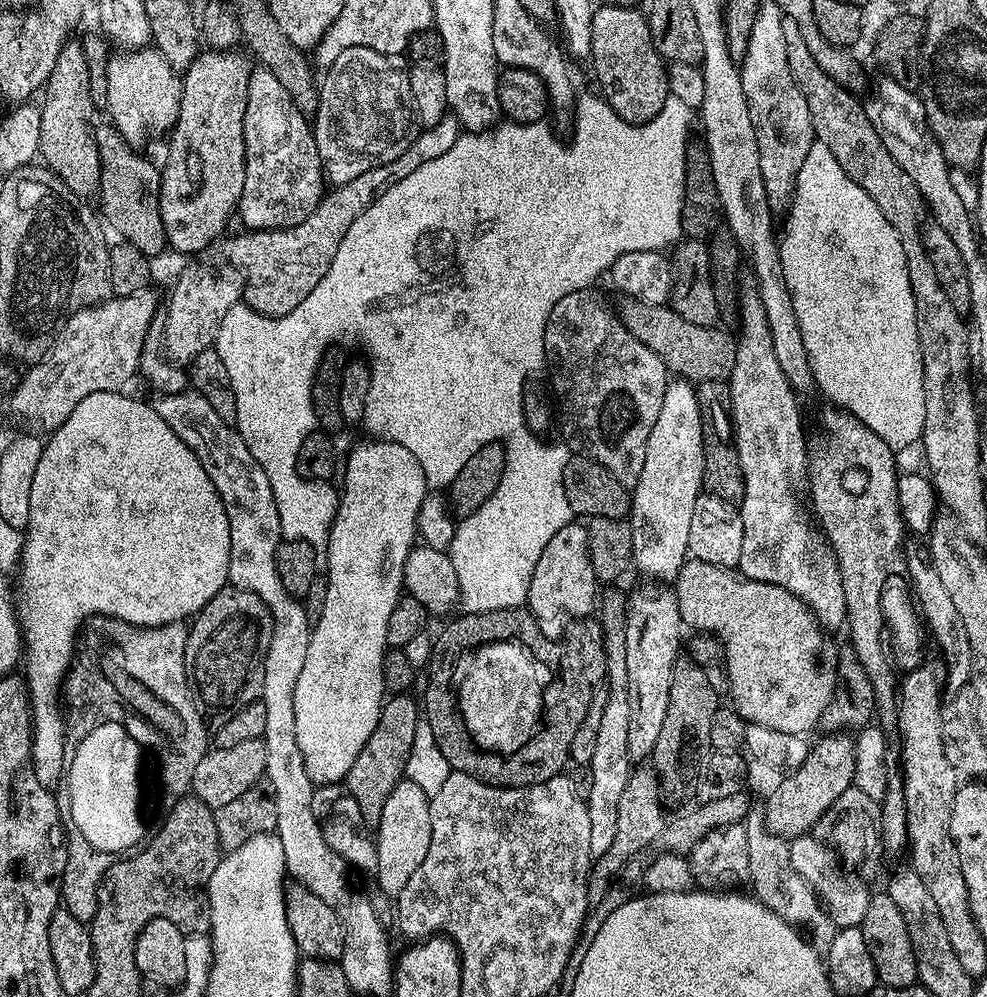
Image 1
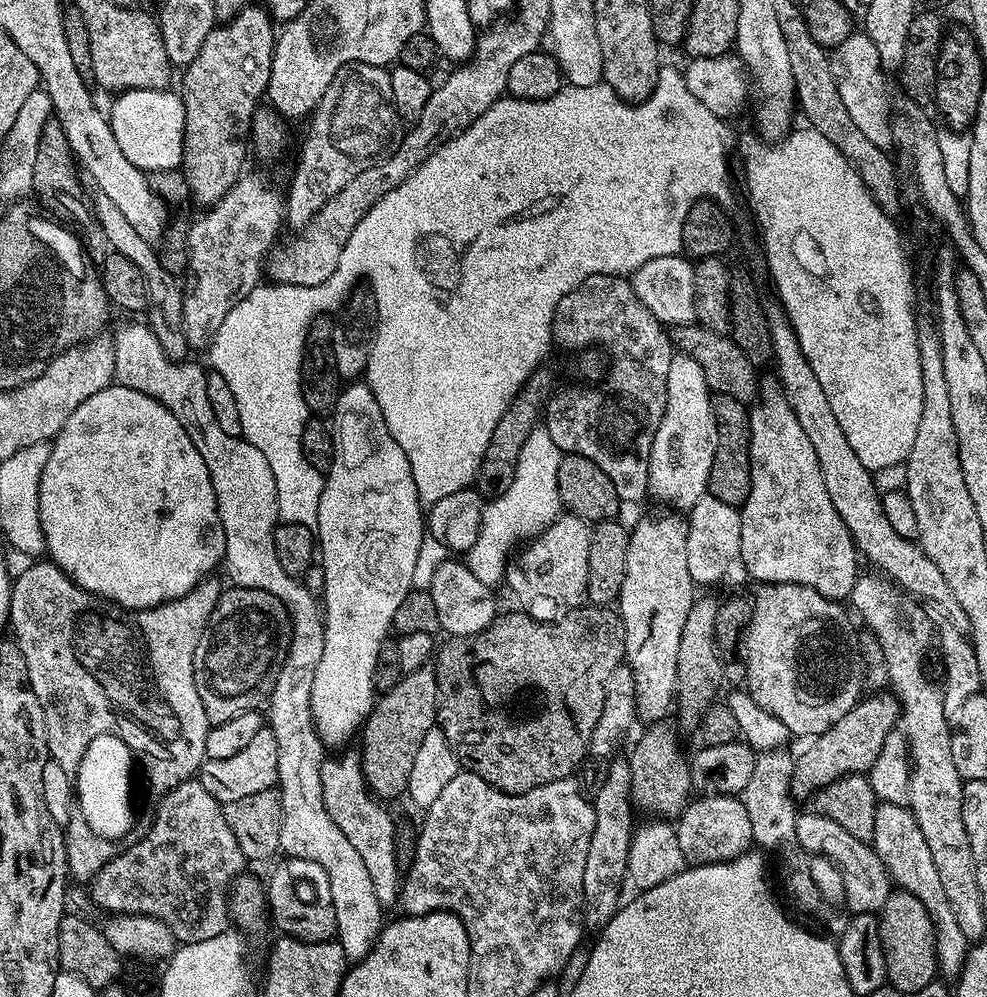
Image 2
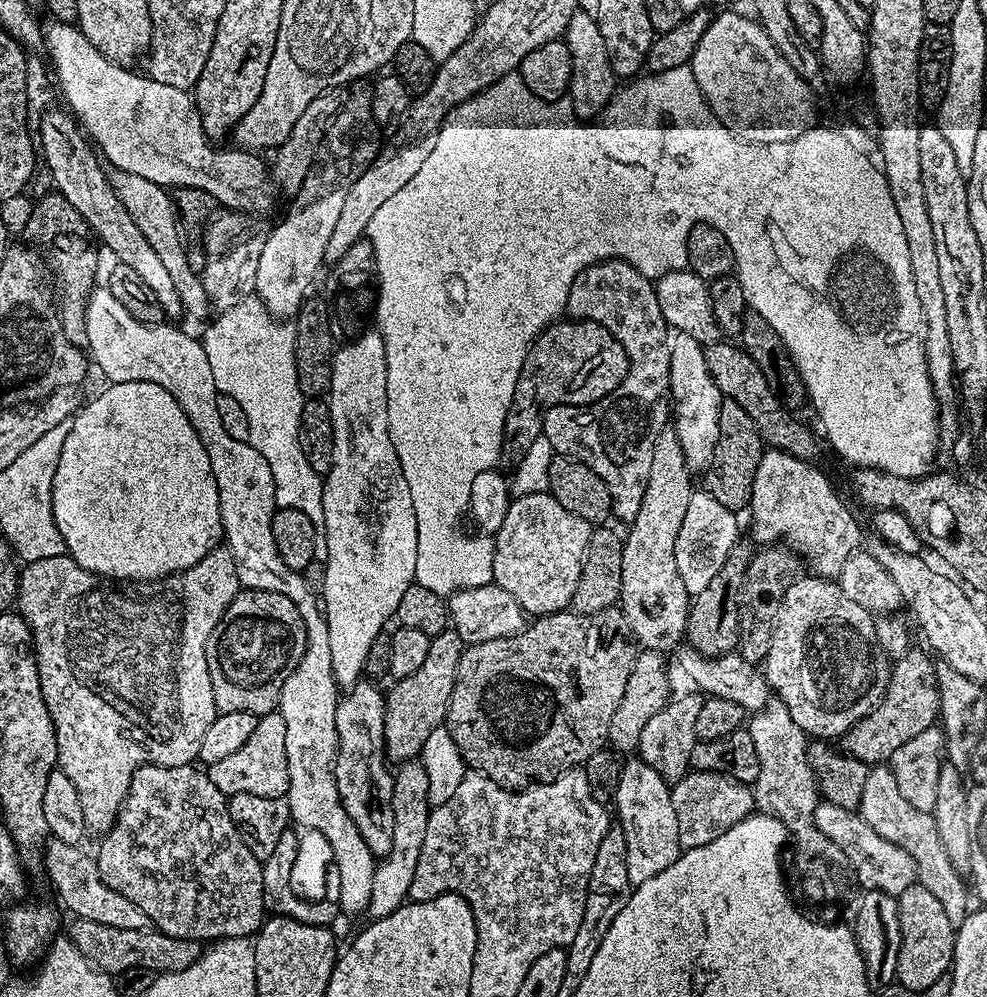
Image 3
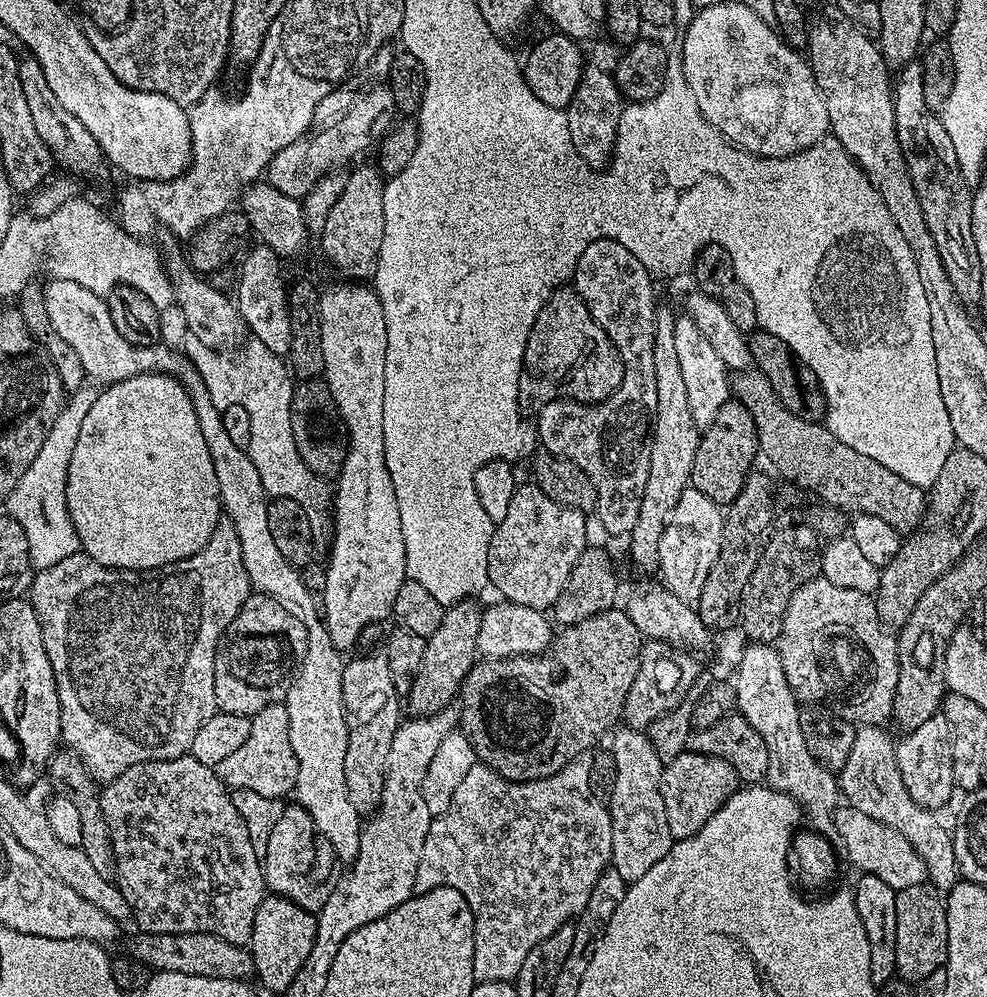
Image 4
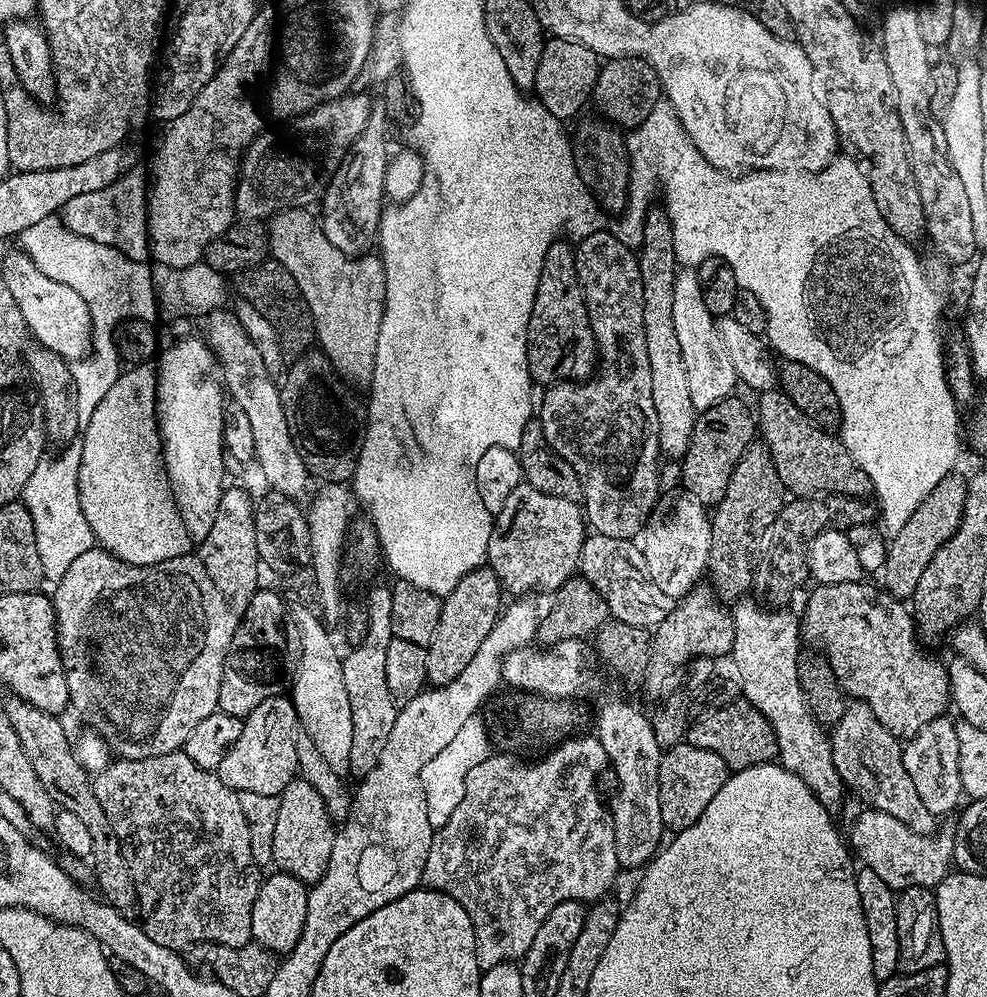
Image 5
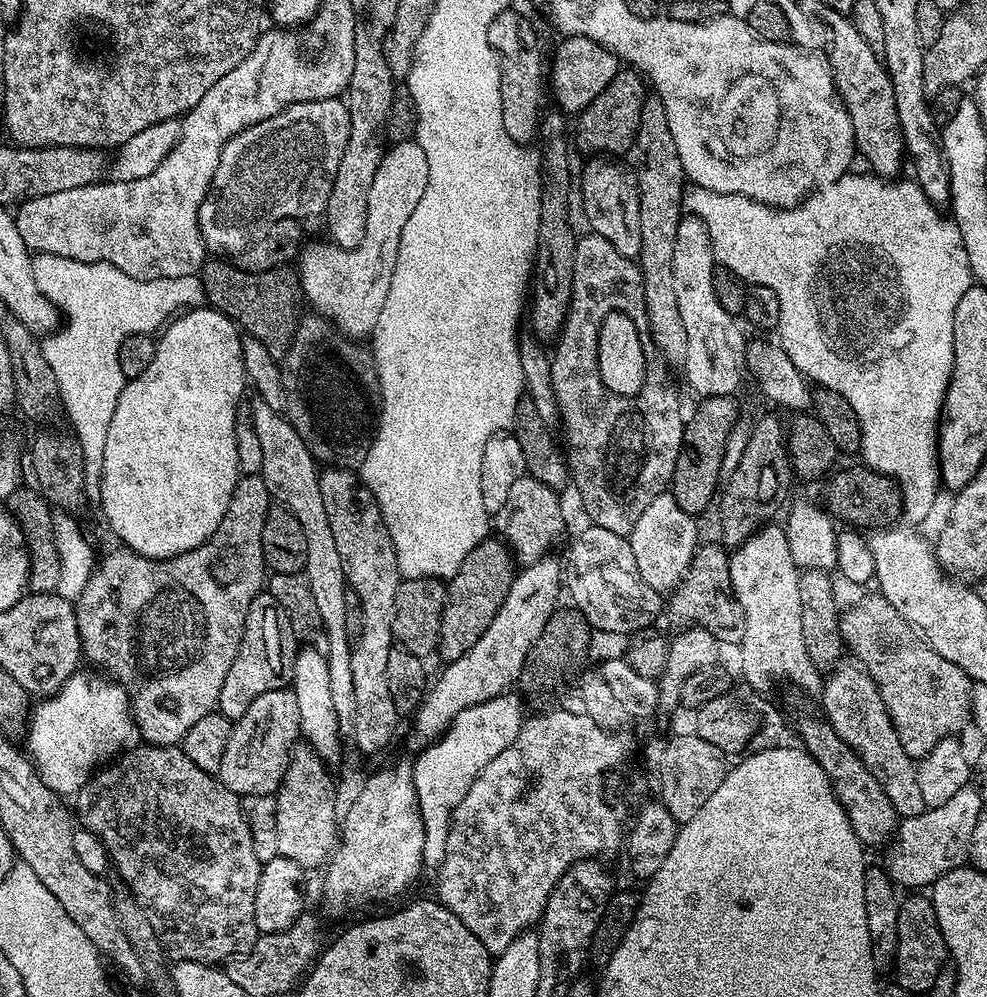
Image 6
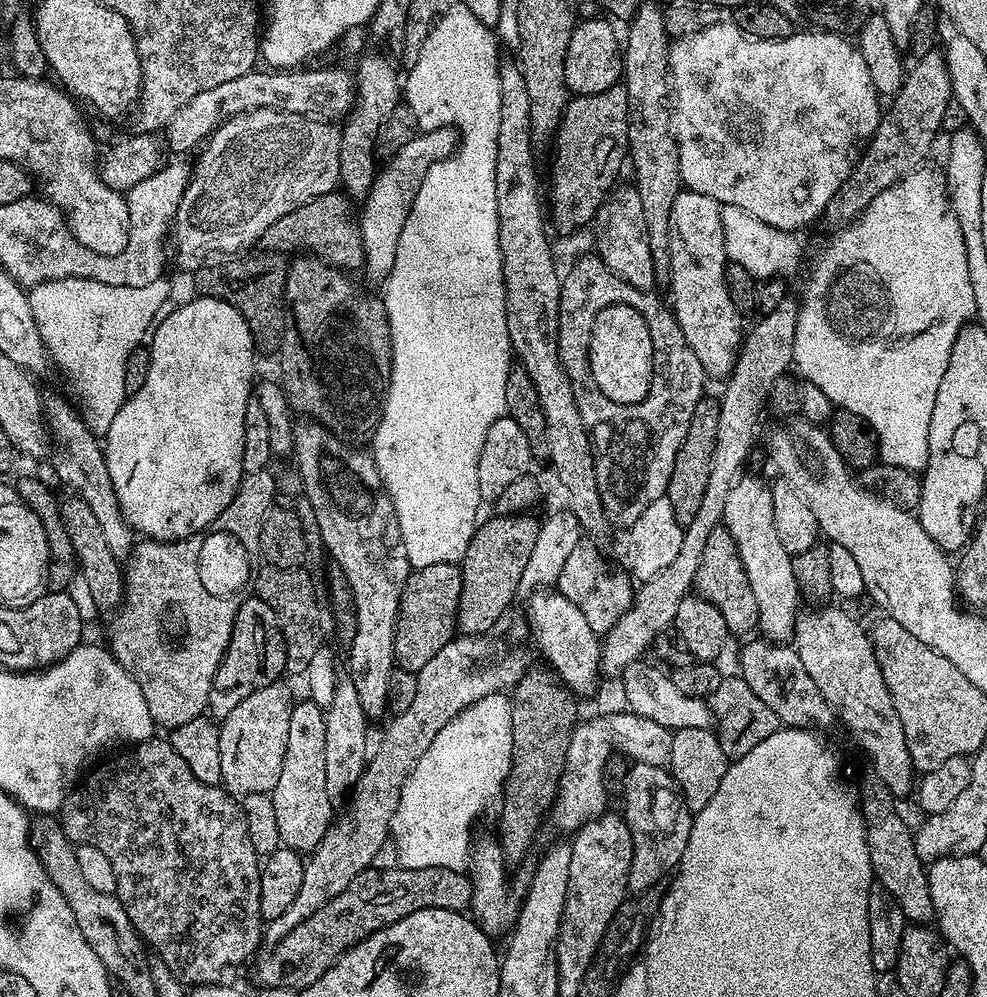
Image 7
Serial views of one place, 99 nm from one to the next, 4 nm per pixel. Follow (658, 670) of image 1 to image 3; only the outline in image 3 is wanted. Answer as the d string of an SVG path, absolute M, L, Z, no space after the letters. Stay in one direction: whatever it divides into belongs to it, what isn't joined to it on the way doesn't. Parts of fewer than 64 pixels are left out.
M664 427L654 442L654 462L650 462L650 478L646 482L646 494L642 494L642 506L627 525L628 536L626 532L623 537L622 590L618 601L633 637L645 649L661 654L667 653L667 648L677 647L688 626L690 597L674 562L674 541L686 515L686 506L690 506L694 491L691 478L675 428Z

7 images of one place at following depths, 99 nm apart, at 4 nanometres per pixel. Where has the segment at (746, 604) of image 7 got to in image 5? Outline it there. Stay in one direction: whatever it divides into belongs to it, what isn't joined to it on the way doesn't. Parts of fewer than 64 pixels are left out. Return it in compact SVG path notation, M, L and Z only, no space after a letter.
M697 583L685 596L675 601L670 614L662 618L651 633L650 662L648 672L642 681L645 694L663 697L669 691L668 683L675 678L676 671L691 656L727 657L734 646L735 629L731 611L716 597L716 591L712 589L711 583Z

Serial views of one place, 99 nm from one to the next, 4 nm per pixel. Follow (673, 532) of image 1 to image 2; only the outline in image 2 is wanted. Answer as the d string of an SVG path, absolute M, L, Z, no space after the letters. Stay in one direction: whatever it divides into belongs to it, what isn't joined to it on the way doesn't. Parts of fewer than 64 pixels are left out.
M683 354L673 355L670 374L666 374L666 410L662 422L658 422L658 434L654 434L654 446L650 446L650 478L648 496L669 504L672 510L691 510L708 491L710 466L714 462L718 434L716 433L716 413L712 407L713 393L702 374L702 366L694 358Z

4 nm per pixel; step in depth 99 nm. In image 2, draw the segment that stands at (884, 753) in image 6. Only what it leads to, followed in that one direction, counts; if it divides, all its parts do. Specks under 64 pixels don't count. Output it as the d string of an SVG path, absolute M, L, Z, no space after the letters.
M877 803L874 814L874 832L870 839L873 850L882 858L888 875L897 889L914 894L922 906L926 906L926 914L930 914L930 922L934 926L934 942L936 943L936 971L941 977L959 977L964 968L964 959L968 956L970 942L958 927L950 898L946 898L946 890L938 875L938 866L934 866L934 858L930 855L930 846L926 846L926 838L922 830L918 830L918 822L914 818L911 807L903 804Z

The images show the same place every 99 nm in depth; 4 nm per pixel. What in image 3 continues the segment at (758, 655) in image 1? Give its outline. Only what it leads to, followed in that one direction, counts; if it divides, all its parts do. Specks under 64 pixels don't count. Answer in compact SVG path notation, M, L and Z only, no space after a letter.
M804 574L804 577L793 579L788 585L788 589L782 594L780 605L776 611L776 619L774 621L774 631L772 637L767 637L766 651L762 656L762 671L765 682L769 689L774 693L775 699L782 701L786 706L786 710L790 710L790 718L794 718L794 722L798 722L798 726L809 737L812 738L836 738L841 737L848 728L854 724L856 720L860 720L865 716L876 704L877 697L884 692L888 685L888 673L890 671L890 660L887 655L883 655L877 648L875 640L875 626L873 624L873 613L867 608L858 606L858 602L853 602L847 594L842 594L839 584L835 579L825 578L823 576L813 576Z

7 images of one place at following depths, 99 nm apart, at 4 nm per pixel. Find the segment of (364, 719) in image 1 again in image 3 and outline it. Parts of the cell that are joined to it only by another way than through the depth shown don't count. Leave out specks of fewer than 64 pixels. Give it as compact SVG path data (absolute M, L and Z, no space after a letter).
M379 331L364 332L357 340L349 344L341 343L332 354L332 377L326 393L326 403L330 410L330 418L334 426L334 458L330 470L323 477L324 493L322 494L322 548L328 551L328 558L323 561L325 566L325 588L322 593L322 611L328 621L330 630L330 662L334 670L337 685L351 686L364 676L366 653L370 651L370 642L385 631L384 623L395 617L398 602L402 602L402 594L415 581L415 563L418 561L418 522L414 518L414 502L410 499L410 486L406 486L406 474L402 474L402 465L398 462L398 454L394 450L394 442L390 438L388 425L388 403L386 402L386 348Z

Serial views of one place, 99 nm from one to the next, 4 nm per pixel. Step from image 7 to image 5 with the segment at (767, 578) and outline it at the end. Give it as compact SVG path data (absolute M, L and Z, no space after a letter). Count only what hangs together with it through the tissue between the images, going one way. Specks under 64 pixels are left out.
M741 598L735 601L731 609L732 621L736 629L734 630L734 646L730 653L730 661L736 667L735 675L738 677L738 688L743 699L748 700L759 710L763 716L774 726L774 738L778 738L778 750L780 755L778 762L784 767L784 771L798 774L806 786L822 802L822 806L827 812L839 813L840 803L844 800L846 789L844 779L838 774L834 766L832 757L832 741L825 725L820 724L810 710L808 700L804 696L804 691L798 678L798 660L802 651L802 624L792 612L775 612L772 608L763 608L760 604L755 604L749 598Z

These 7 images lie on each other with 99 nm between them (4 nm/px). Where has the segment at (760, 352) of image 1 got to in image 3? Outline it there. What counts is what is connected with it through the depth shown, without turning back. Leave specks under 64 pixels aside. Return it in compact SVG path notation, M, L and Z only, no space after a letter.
M765 451L758 462L752 487L752 536L760 546L776 546L783 542L802 561L813 576L834 578L842 570L842 562L861 547L860 524L832 489L832 484L815 468L815 463L799 460L789 452Z

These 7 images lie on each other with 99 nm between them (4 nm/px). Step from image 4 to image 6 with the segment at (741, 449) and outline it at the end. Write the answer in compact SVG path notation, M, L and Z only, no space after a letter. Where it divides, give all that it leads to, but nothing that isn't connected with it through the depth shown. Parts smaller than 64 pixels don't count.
M732 396L703 397L699 401L700 405L693 410L692 417L690 415L687 417L684 425L684 441L680 447L670 485L672 497L678 502L678 506L682 506L682 510L700 514L711 500L713 503L717 495L722 482L720 474L722 454L726 454L726 442L730 438L730 430L735 428L741 419L740 408L734 401Z

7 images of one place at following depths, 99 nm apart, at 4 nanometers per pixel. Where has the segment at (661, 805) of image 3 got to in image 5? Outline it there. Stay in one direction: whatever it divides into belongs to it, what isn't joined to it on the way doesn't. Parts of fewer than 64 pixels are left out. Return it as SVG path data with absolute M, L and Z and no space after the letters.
M610 702L601 708L596 720L594 734L602 742L610 766L618 774L618 788L614 792L616 801L610 804L618 862L621 869L624 870L628 870L628 868L643 869L648 861L660 851L662 841L666 836L666 829L662 822L662 810L658 802L658 766L660 765L662 749L654 736L654 726L649 715L646 716L634 705L626 702Z

